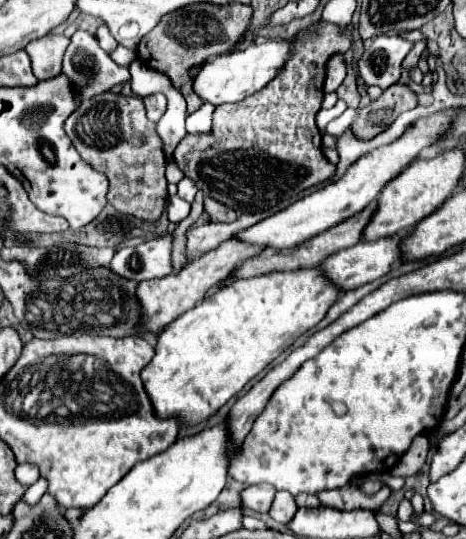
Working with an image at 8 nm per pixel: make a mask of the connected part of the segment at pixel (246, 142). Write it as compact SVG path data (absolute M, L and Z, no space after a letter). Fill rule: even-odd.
M322 20L310 28L318 34L298 44L296 56L292 56L266 88L242 102L218 106L212 132L186 134L174 152L176 164L198 184L200 192L240 214L270 210L282 200L290 200L334 176L336 166L330 164L322 152L322 134L314 118L324 98L326 62L334 54L350 50L352 32L348 26L348 30L340 34L338 26Z

